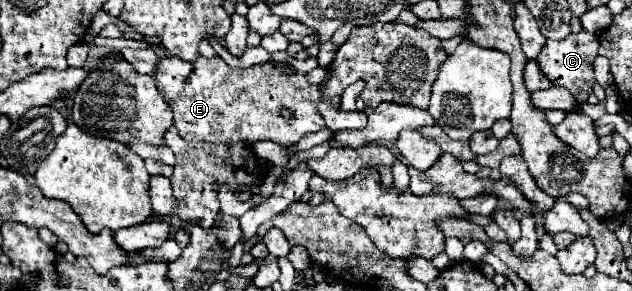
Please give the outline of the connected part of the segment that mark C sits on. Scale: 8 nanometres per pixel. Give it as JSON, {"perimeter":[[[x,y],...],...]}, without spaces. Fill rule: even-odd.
{"perimeter":[[[579,32],[579,34],[569,34],[565,40],[547,40],[545,46],[541,48],[537,56],[537,64],[543,70],[543,74],[555,84],[567,88],[579,102],[587,102],[593,84],[595,84],[595,72],[593,72],[593,60],[597,58],[599,50],[599,40],[595,34],[589,32]]]}

